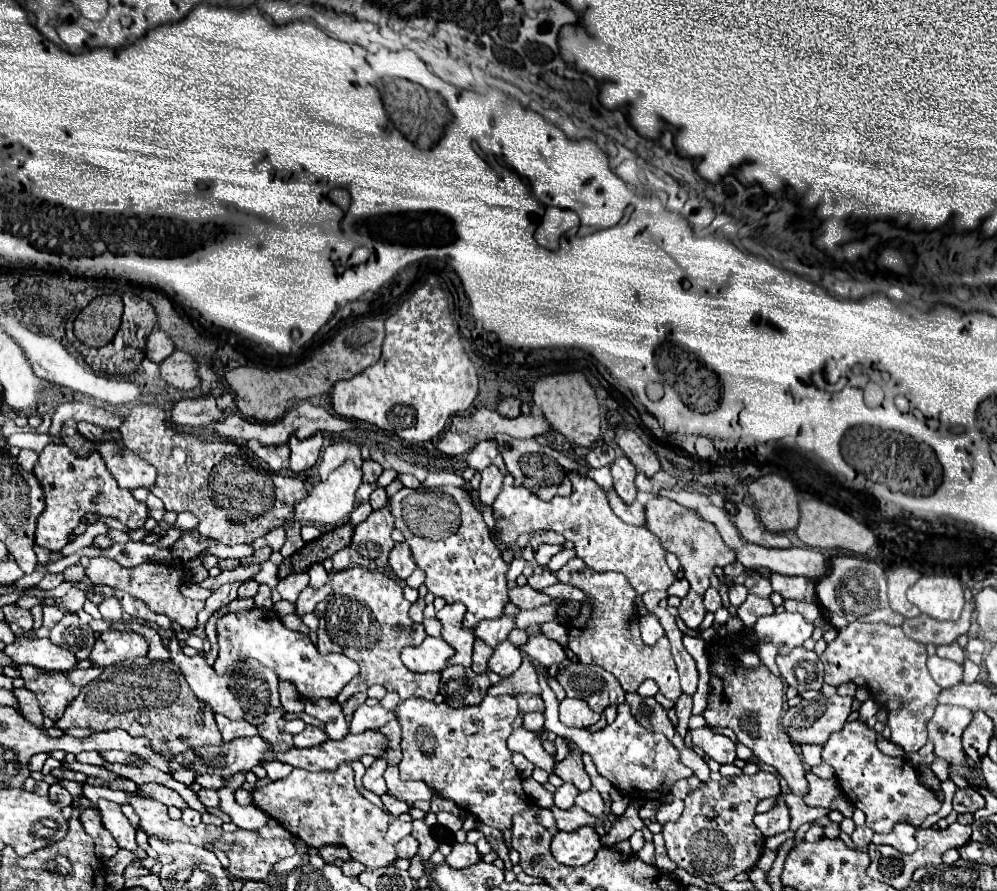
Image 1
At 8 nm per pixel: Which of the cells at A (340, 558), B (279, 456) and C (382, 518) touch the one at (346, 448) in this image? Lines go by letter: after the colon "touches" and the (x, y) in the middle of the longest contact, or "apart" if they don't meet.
A: apart
B: apart
C: apart

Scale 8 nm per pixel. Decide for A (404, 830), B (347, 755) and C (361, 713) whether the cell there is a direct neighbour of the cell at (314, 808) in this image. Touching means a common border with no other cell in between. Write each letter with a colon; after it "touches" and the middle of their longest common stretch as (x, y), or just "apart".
A: touches (386, 833)
B: touches (319, 771)
C: apart

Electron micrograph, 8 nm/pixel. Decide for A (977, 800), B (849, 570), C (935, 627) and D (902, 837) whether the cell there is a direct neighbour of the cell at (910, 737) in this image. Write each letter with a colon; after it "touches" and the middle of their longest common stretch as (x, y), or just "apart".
A: apart
B: touches (859, 620)
C: touches (909, 637)
D: apart

